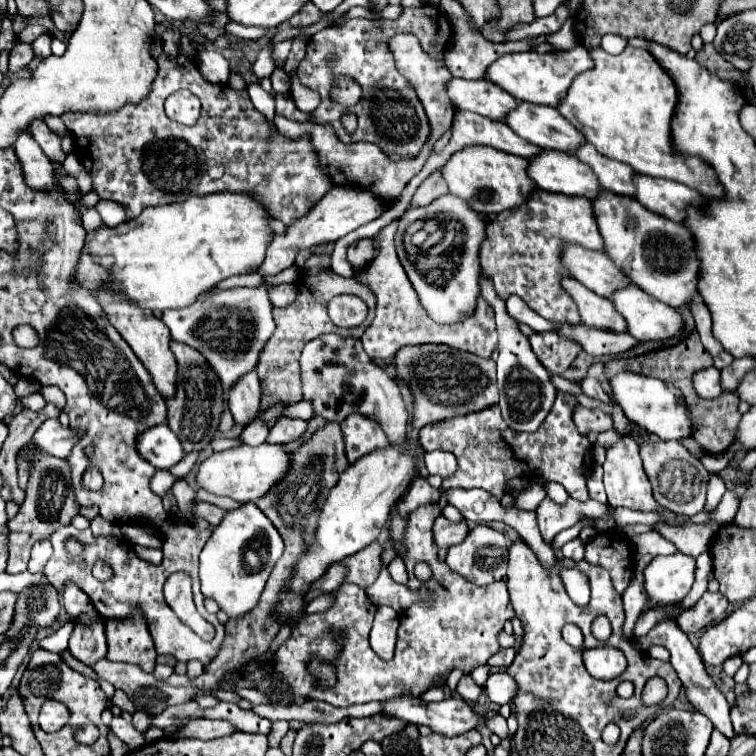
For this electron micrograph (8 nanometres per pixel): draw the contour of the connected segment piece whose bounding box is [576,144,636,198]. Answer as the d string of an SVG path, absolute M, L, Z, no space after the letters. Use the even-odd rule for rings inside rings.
M584 144L576 156L582 158L582 162L586 162L598 174L602 188L606 188L608 192L620 194L620 196L630 196L630 198L636 196L634 184L632 184L632 178L636 172L632 166L598 154L598 150L592 144Z

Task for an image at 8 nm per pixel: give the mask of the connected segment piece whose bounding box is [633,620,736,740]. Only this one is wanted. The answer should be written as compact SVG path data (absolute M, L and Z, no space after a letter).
M674 620L660 622L648 636L634 639L633 644L639 652L646 652L648 648L653 645L668 648L670 654L672 654L672 660L670 660L670 662L672 662L674 670L678 672L678 678L680 678L680 682L682 682L682 688L686 690L686 698L688 698L688 702L694 706L694 710L700 712L700 714L704 714L706 718L710 718L710 722L714 724L714 728L720 730L728 740L736 736L736 732L732 730L732 722L730 722L730 704L726 702L724 694L714 686L710 674L708 674L706 668L704 668L704 662L702 662L700 654L698 654L696 648L690 644L688 636L682 634L682 630L678 630L678 626L676 626Z

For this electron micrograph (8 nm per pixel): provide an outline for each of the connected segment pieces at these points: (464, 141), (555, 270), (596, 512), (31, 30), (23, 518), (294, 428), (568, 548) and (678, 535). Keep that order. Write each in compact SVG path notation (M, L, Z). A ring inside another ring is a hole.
M458 110L456 118L454 118L454 134L452 134L450 144L442 152L432 152L428 162L426 162L426 166L424 166L424 170L420 174L422 176L430 176L434 170L444 166L454 152L462 150L464 146L474 146L474 144L492 146L496 150L502 150L502 152L508 152L508 154L516 154L516 156L522 156L522 158L534 158L534 156L538 156L542 152L538 146L534 146L534 144L522 140L518 134L514 134L512 128L506 122L490 122L490 118L478 118L478 114L470 114L470 112Z
M534 194L534 198L528 198L526 204L522 204L518 210L506 210L494 222L488 224L486 238L482 242L482 274L492 280L494 290L498 298L506 300L510 294L520 296L534 312L544 316L546 320L578 326L582 324L578 308L570 294L562 288L562 278L568 276L568 270L564 268L560 256L564 244L578 244L588 250L604 250L604 240L600 236L600 230L596 226L594 208L592 202L586 202L586 198L562 198L562 194Z
M569 498L564 504L558 504L554 500L542 500L536 508L538 528L542 532L542 538L550 542L560 530L574 526L580 520L586 518L600 518L608 512L608 508L596 500L581 502Z
M28 24L20 34L18 34L18 40L20 42L34 42L40 34L44 34L46 28L40 26L40 24Z
M28 444L20 448L22 456L26 456L32 462L30 480L26 488L26 498L18 510L18 514L8 520L8 546L10 546L10 558L8 558L8 574L24 572L30 560L30 550L36 542L50 538L52 532L62 528L64 524L70 524L72 518L80 512L80 504L76 502L74 488L72 488L72 476L70 476L70 464L66 460L54 458L46 452L42 452L38 446Z
M280 418L280 420L272 426L266 442L268 442L268 444L286 444L286 442L298 440L304 432L306 432L306 420Z
M580 538L566 542L562 546L562 554L564 554L564 558L570 558L574 562L580 562L584 558L584 542Z
M660 524L656 528L658 534L674 542L680 552L692 558L698 558L702 552L710 548L710 542L718 530L720 530L720 524L692 524L692 526Z

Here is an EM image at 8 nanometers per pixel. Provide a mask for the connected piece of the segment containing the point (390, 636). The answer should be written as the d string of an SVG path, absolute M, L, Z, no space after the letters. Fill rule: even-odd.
M380 606L376 610L374 626L370 632L370 646L384 662L388 662L394 656L396 630L398 630L398 614L388 606Z

